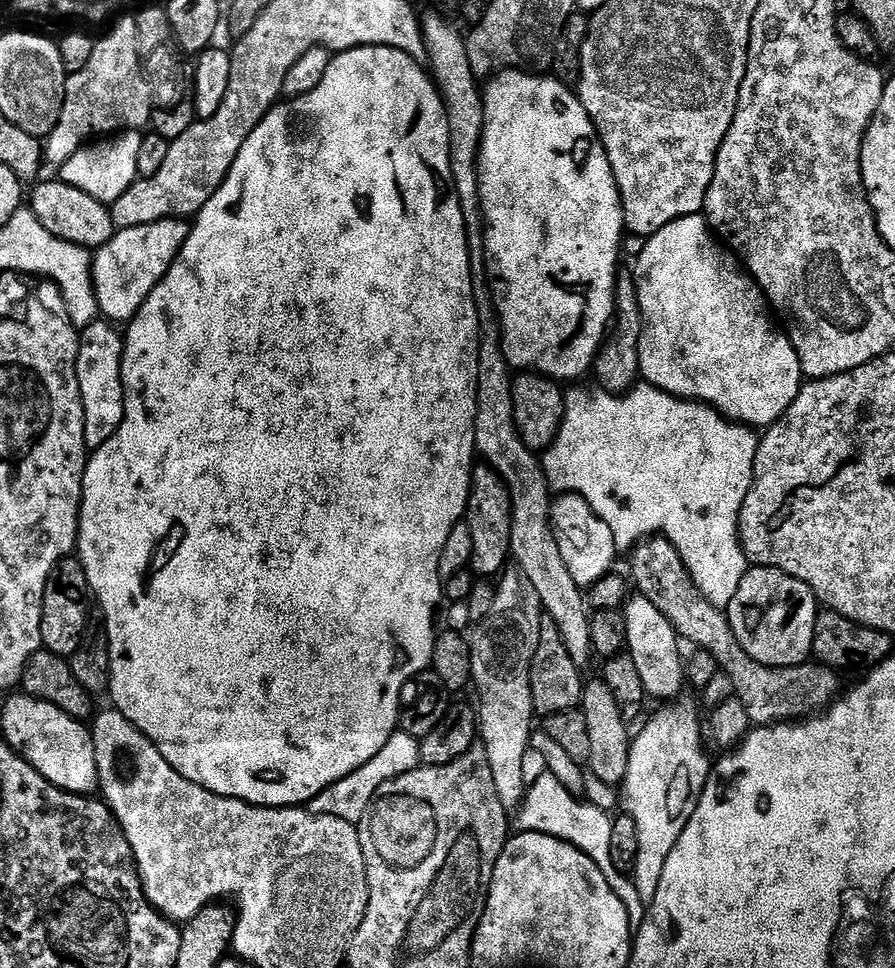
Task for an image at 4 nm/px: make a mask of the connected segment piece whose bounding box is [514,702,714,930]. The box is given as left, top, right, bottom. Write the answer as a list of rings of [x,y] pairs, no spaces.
[[[678,702],[665,703],[665,708],[658,709],[645,722],[644,729],[635,733],[632,741],[630,770],[623,791],[628,799],[627,815],[638,822],[638,858],[634,879],[624,876],[622,870],[614,866],[614,857],[610,854],[613,817],[607,816],[598,805],[580,800],[584,798],[571,792],[558,778],[545,774],[538,778],[538,782],[529,784],[524,802],[514,816],[516,832],[541,832],[582,849],[600,867],[602,874],[606,874],[606,882],[610,882],[614,894],[622,898],[626,914],[636,930],[644,924],[645,902],[651,902],[654,894],[658,894],[658,882],[662,882],[666,858],[670,858],[670,850],[674,850],[678,838],[682,838],[682,830],[686,830],[714,767],[713,761],[708,761],[708,752],[700,737],[700,716],[695,706],[674,703]]]

